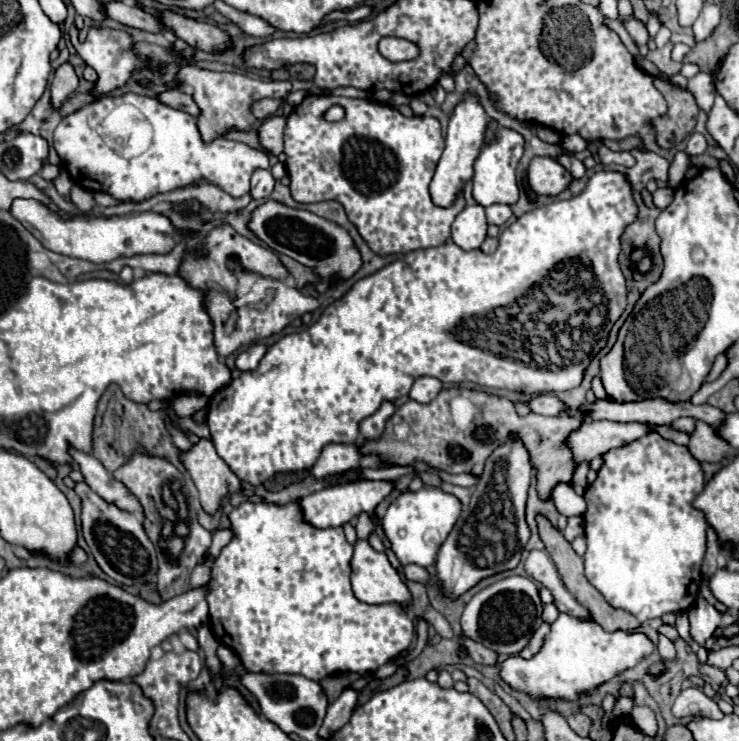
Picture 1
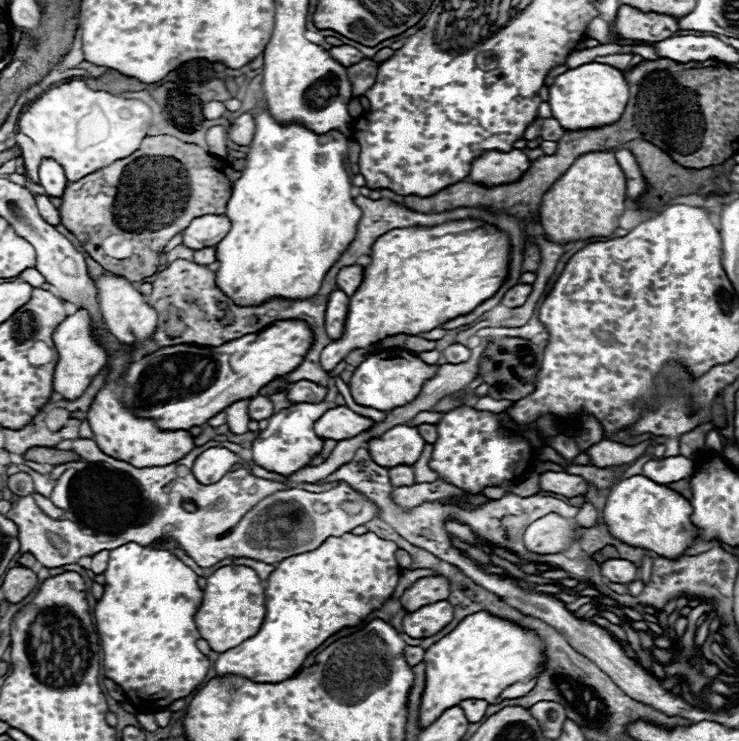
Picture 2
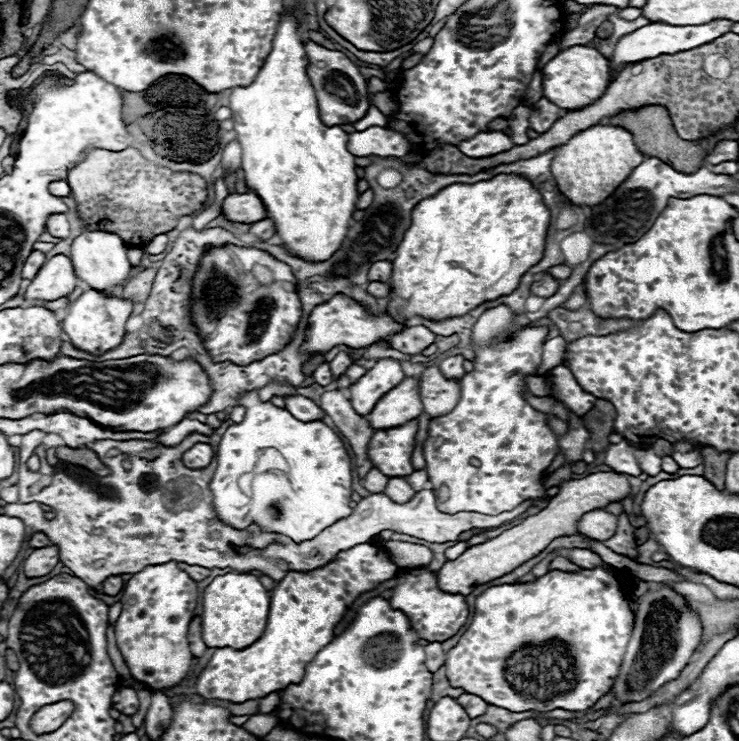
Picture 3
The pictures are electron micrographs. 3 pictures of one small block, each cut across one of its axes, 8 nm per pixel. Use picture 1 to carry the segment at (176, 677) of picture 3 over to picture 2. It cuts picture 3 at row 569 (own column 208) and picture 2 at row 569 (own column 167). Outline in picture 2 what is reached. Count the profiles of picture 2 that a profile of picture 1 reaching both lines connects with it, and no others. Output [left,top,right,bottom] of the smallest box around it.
[94,544,210,712]

